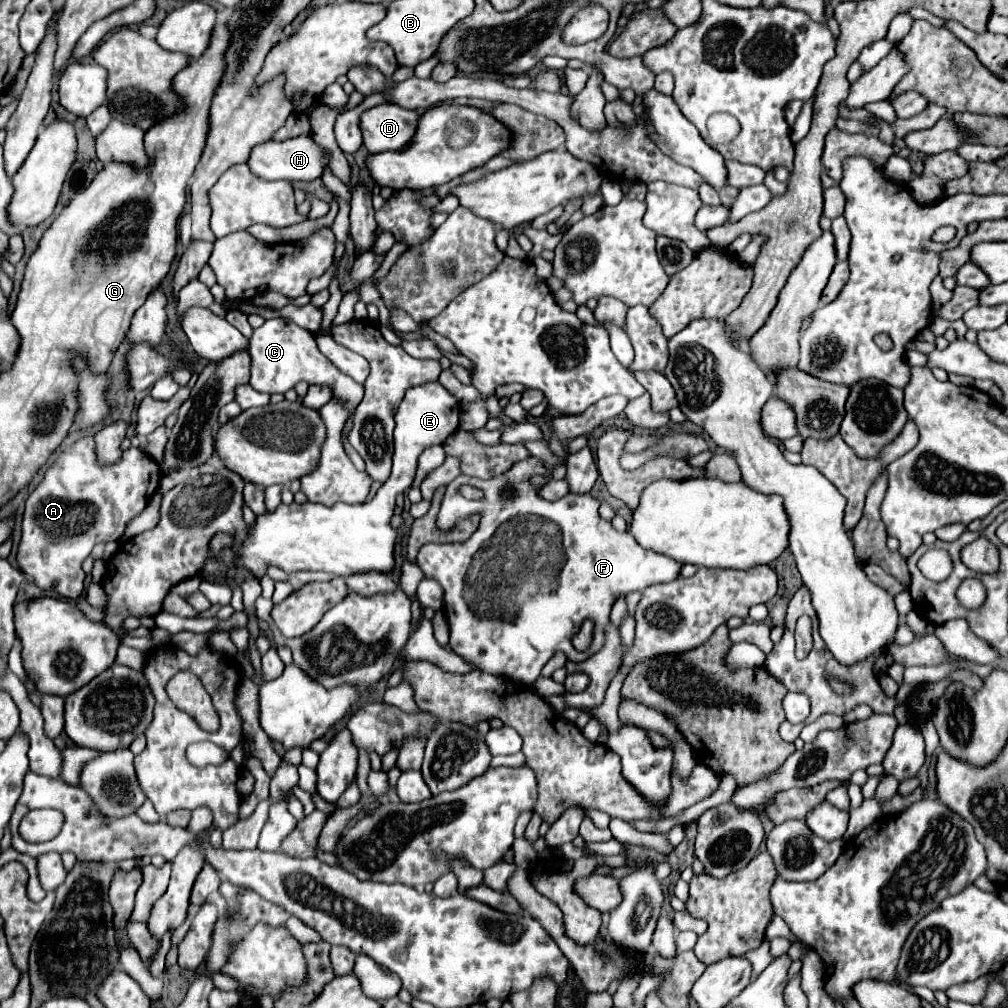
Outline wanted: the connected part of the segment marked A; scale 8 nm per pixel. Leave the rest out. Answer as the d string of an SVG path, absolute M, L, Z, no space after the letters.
M83 437L79 439L67 453L63 453L55 465L47 471L45 479L39 483L39 487L27 497L25 503L25 513L23 513L23 539L19 543L19 553L17 561L23 573L33 577L35 585L43 591L57 593L63 599L75 601L83 593L83 583L85 583L85 571L83 571L83 561L85 557L93 551L93 547L101 541L117 541L123 531L127 521L131 521L137 513L145 509L149 499L157 493L161 487L161 477L163 471L161 467L141 449L127 449L123 453L123 459L113 465L113 467L95 467L93 463L85 461L95 461L93 453L93 437Z

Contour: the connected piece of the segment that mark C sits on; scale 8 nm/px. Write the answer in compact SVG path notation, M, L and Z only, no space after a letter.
M281 319L265 321L259 327L259 333L255 329L253 343L249 343L249 355L251 355L251 381L249 385L259 393L287 393L293 389L297 381L307 381L309 385L327 385L333 391L333 399L341 401L343 407L353 413L353 409L363 399L363 385L355 383L351 377L343 375L329 359L323 357L323 353L317 349L313 341L313 333L309 331L281 331Z

